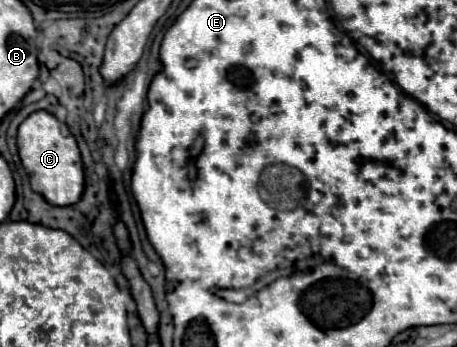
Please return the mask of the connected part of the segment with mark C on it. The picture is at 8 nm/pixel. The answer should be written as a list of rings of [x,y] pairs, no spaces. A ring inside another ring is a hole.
[[[39,110],[29,114],[17,132],[17,148],[23,168],[29,174],[31,188],[53,206],[69,206],[81,198],[83,192],[83,162],[75,138],[67,124],[59,122],[53,114]]]

